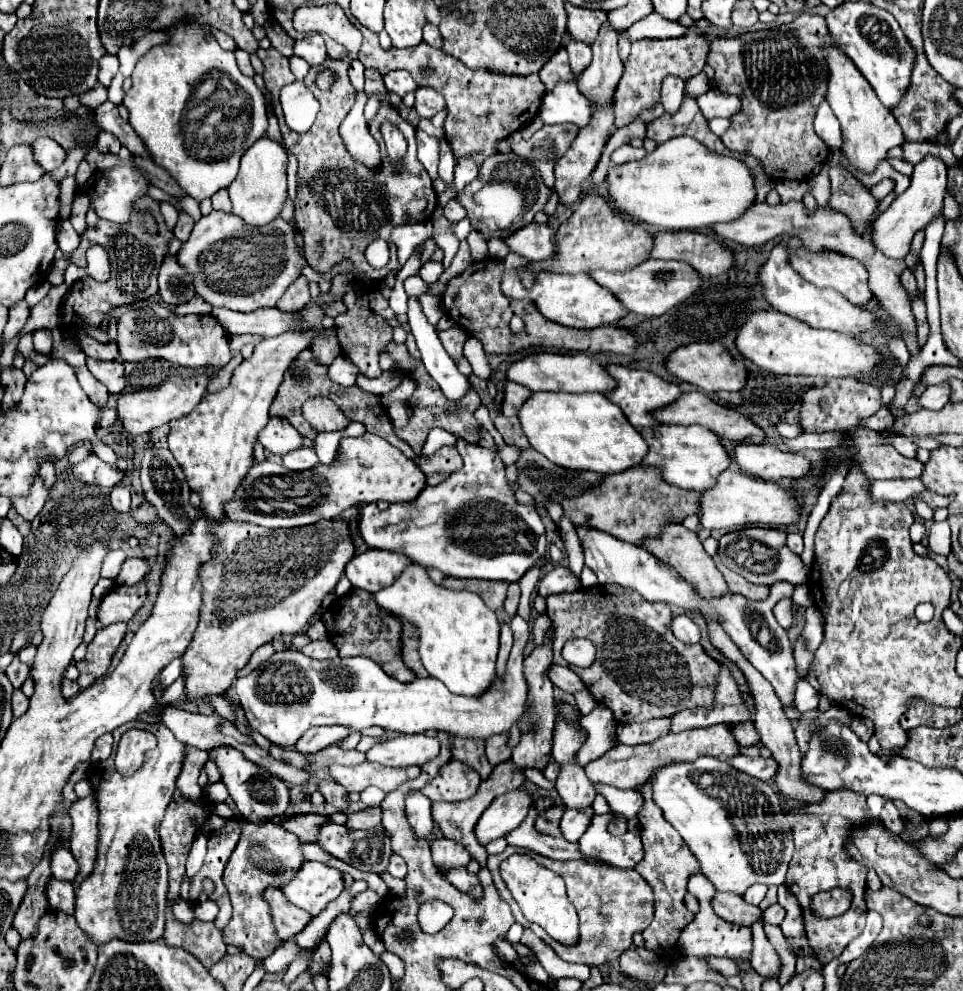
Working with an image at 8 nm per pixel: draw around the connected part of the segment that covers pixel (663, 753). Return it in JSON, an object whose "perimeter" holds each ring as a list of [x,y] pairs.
{"perimeter":[[[716,724],[710,728],[686,730],[680,734],[670,732],[652,744],[640,744],[640,746],[620,744],[608,750],[604,756],[590,762],[588,766],[584,766],[584,770],[592,782],[602,782],[602,784],[610,784],[610,786],[626,790],[626,788],[636,788],[640,784],[646,784],[660,766],[668,766],[672,762],[694,762],[698,756],[714,756],[718,760],[728,762],[728,758],[734,758],[736,754],[738,754],[738,742],[734,740],[730,726]]]}

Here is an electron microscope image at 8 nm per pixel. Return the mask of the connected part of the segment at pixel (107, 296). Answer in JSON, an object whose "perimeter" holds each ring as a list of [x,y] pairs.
{"perimeter":[[[144,198],[138,208],[140,210],[148,210],[148,204],[154,204],[154,218],[156,218],[156,224],[158,224],[158,234],[152,236],[146,232],[144,226],[138,224],[138,220],[132,218],[132,222],[128,226],[120,226],[120,224],[112,224],[108,220],[100,220],[96,228],[88,228],[84,234],[82,234],[82,240],[80,240],[80,246],[76,252],[70,254],[70,262],[74,262],[76,266],[84,268],[86,266],[86,250],[92,246],[92,244],[98,244],[98,246],[104,246],[112,258],[112,274],[110,274],[110,280],[108,282],[96,282],[94,278],[90,276],[84,276],[82,280],[78,280],[68,296],[64,298],[62,302],[62,308],[60,308],[60,330],[66,338],[70,340],[78,340],[80,334],[86,334],[98,342],[104,342],[104,336],[102,332],[98,330],[102,318],[108,316],[108,312],[112,308],[118,308],[118,306],[126,306],[126,304],[134,304],[134,302],[140,302],[140,300],[148,300],[150,296],[158,294],[158,270],[160,270],[160,262],[164,260],[164,254],[166,254],[166,248],[170,244],[170,240],[174,238],[174,234],[166,228],[164,224],[164,218],[160,214],[160,206],[156,204],[156,200],[152,198]]]}

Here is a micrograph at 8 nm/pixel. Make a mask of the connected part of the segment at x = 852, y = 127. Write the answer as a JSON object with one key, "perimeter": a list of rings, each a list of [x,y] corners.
{"perimeter":[[[830,34],[820,42],[820,50],[826,58],[828,72],[830,72],[826,100],[830,102],[832,110],[842,126],[842,138],[844,138],[842,152],[850,158],[850,162],[858,170],[872,172],[876,168],[876,164],[882,158],[886,158],[886,152],[890,148],[904,144],[904,134],[900,130],[900,124],[882,106],[882,102],[876,98],[876,92],[872,90],[872,86],[868,86],[868,80],[860,74],[860,70],[856,70],[852,60],[848,56],[844,56],[844,52],[836,46],[836,42]]]}

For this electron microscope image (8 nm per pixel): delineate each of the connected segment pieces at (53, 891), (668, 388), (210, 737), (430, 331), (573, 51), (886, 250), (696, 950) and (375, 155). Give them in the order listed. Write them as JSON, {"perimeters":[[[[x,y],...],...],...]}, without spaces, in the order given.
{"perimeters":[[[[56,878],[50,880],[48,884],[48,902],[52,910],[62,910],[66,914],[74,912],[74,898],[76,898],[76,888],[70,882],[58,882]]],[[[606,366],[606,370],[610,372],[610,376],[616,380],[616,388],[612,392],[606,392],[606,396],[618,404],[622,408],[622,412],[626,414],[626,418],[630,420],[632,426],[636,428],[652,428],[652,426],[660,426],[660,422],[654,420],[652,412],[670,406],[672,402],[676,402],[682,396],[682,390],[678,384],[668,382],[648,370],[636,370],[636,368],[626,368],[626,366]]],[[[168,706],[168,708],[164,708],[164,710],[160,712],[158,722],[166,724],[180,742],[184,742],[184,744],[188,744],[188,746],[194,746],[194,748],[200,748],[200,750],[206,750],[206,752],[214,750],[216,746],[232,746],[232,748],[240,750],[240,752],[244,754],[244,758],[250,758],[250,762],[262,766],[264,770],[268,770],[270,774],[278,776],[280,780],[284,780],[284,782],[288,782],[288,784],[300,786],[300,784],[308,782],[308,778],[310,778],[308,770],[294,768],[294,766],[288,766],[288,764],[284,764],[284,762],[274,760],[274,758],[272,758],[266,750],[262,750],[250,736],[242,736],[242,734],[240,734],[226,718],[222,718],[222,716],[216,716],[216,714],[212,714],[212,716],[192,714],[192,712],[186,712],[186,710],[178,708],[178,706]]],[[[410,298],[408,302],[408,324],[412,328],[418,350],[422,354],[424,368],[438,382],[442,394],[452,402],[458,402],[460,398],[464,398],[470,390],[468,378],[460,374],[460,370],[444,350],[436,330],[428,324],[426,316],[422,314],[418,298]]],[[[570,40],[566,44],[566,52],[570,56],[570,66],[572,66],[574,74],[582,74],[588,68],[588,62],[592,62],[592,50],[584,42]]],[[[928,154],[928,158],[924,158],[922,162],[918,162],[914,166],[914,174],[912,174],[912,184],[908,186],[908,190],[904,194],[900,194],[882,214],[880,218],[876,218],[870,236],[872,242],[876,244],[876,248],[884,254],[884,256],[892,256],[892,258],[906,258],[906,254],[910,252],[910,244],[912,238],[918,230],[926,228],[928,222],[934,218],[936,212],[940,212],[942,208],[942,200],[946,194],[946,164],[940,158],[932,158]]],[[[700,872],[692,874],[687,883],[687,892],[694,894],[700,900],[700,910],[695,918],[680,934],[680,942],[678,948],[684,956],[698,956],[698,958],[706,958],[706,956],[716,956],[716,958],[730,958],[736,962],[748,962],[752,956],[752,932],[746,926],[736,926],[730,924],[722,918],[718,918],[710,906],[710,898],[714,896],[714,886],[712,882],[708,882],[708,878],[704,878]]],[[[358,90],[356,92],[356,104],[350,110],[350,114],[344,118],[340,126],[340,136],[350,152],[350,156],[368,168],[378,168],[380,164],[380,146],[378,142],[370,136],[368,124],[364,118],[364,106],[366,106],[366,92]]]]}

